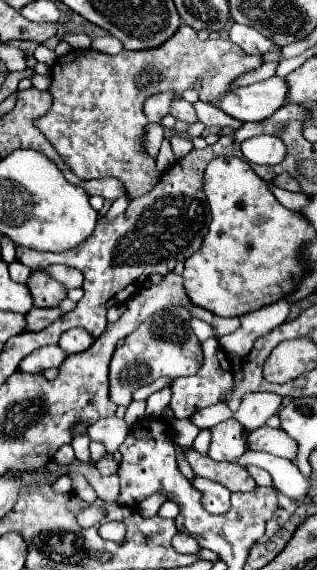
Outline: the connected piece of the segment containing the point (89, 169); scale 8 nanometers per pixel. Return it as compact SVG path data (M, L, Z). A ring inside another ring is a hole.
M182 24L168 42L152 48L152 50L122 50L116 56L102 54L96 50L70 50L66 56L56 58L52 66L52 98L54 104L50 112L36 120L38 130L48 138L48 142L56 148L56 152L62 156L62 160L70 166L70 170L82 178L116 178L126 186L126 194L130 198L138 198L148 194L160 180L160 172L156 170L154 158L146 158L146 154L140 148L140 134L144 126L148 124L142 104L148 96L156 92L176 92L182 94L188 88L196 88L200 94L200 100L204 102L216 102L220 100L232 80L248 70L254 70L262 64L262 58L248 56L240 46L236 46L230 40L198 40L196 30Z

